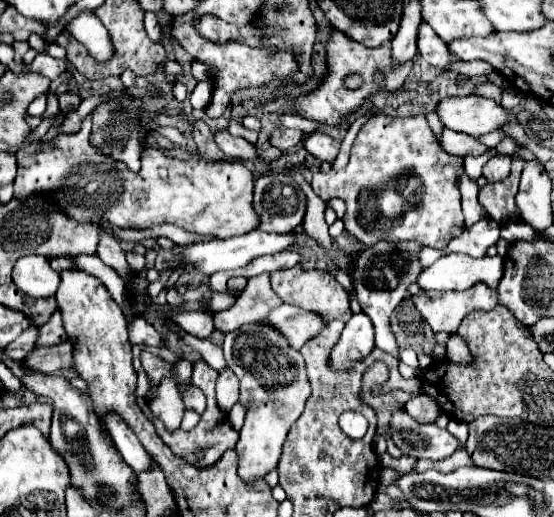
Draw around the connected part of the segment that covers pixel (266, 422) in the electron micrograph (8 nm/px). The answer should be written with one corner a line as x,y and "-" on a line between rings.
267,325
259,327
259,333
227,333
225,343
223,343
223,353
225,353
225,359
229,363
229,369
241,381
239,403
243,403
247,407
245,425
239,431
241,437
235,445
235,451
237,451
237,457
239,457
239,471
237,473
245,483
253,483
257,479
263,479
273,469
277,469
277,463
279,463
279,457
281,457
281,447
285,443
289,427
303,413
305,401
311,393
307,373
305,373
305,363
303,363
301,353
295,351
295,349
289,349
289,345
285,345
285,339
279,333
273,333
273,329
269,329

